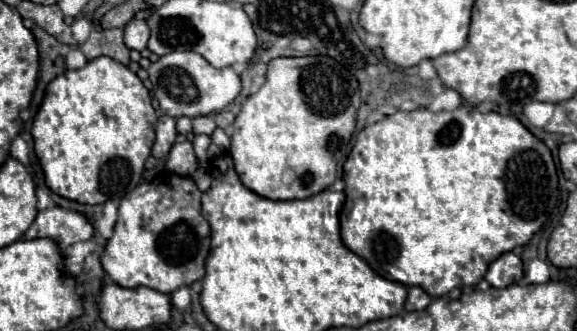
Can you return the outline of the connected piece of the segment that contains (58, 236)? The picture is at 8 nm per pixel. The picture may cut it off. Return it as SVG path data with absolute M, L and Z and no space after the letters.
M53 207L37 213L33 225L25 233L25 239L49 237L59 243L61 251L65 251L73 243L91 239L93 233L95 229L83 213L69 211L63 207Z

